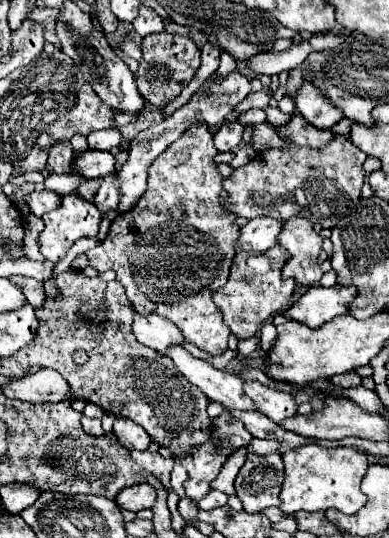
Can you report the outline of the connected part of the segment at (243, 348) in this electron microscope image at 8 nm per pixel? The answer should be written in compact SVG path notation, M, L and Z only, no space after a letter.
M256 336L246 340L239 340L237 350L244 357L247 357L257 349L258 343L259 341Z

